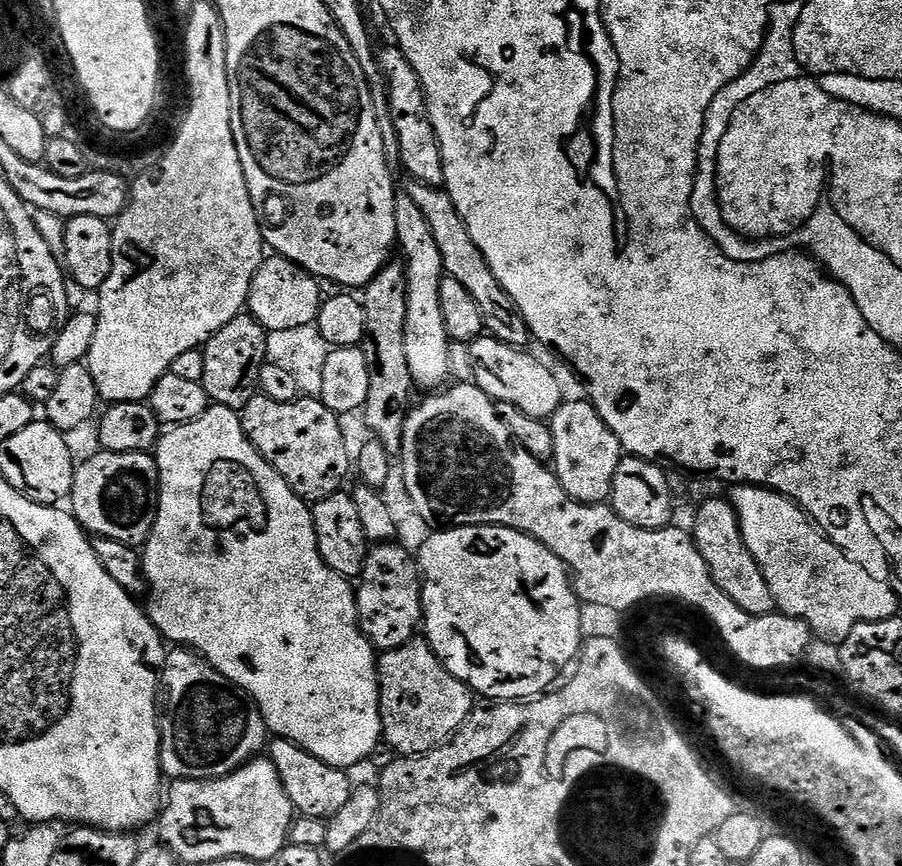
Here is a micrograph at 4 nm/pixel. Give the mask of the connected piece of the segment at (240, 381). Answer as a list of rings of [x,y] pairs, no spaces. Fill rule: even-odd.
[[[251,314],[236,316],[218,334],[214,334],[203,345],[206,358],[206,374],[203,378],[204,389],[212,404],[221,404],[227,408],[242,410],[258,394],[262,366],[268,360],[267,328],[256,321]]]

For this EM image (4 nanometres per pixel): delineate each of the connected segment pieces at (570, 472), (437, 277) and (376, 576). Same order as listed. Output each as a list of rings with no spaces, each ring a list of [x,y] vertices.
[[[565,399],[550,418],[554,454],[550,464],[558,482],[570,498],[583,504],[604,504],[611,497],[614,474],[622,459],[622,445],[614,430],[598,414],[598,410],[587,399]]]
[[[407,190],[396,193],[394,222],[398,248],[399,251],[404,251],[402,260],[408,269],[406,362],[410,362],[412,382],[416,386],[420,384],[444,386],[449,383],[452,370],[450,337],[440,301],[440,284],[446,275],[442,262],[442,250],[438,250],[438,242],[434,242],[434,234],[430,230],[430,222],[426,222],[426,214],[418,210],[418,202],[410,198]]]
[[[389,542],[387,544],[375,545],[369,551],[368,556],[364,559],[364,568],[360,571],[358,577],[358,587],[356,588],[356,619],[360,621],[360,629],[364,631],[364,637],[372,643],[373,648],[377,650],[391,650],[393,648],[401,648],[407,644],[409,640],[417,635],[418,629],[421,627],[424,618],[424,598],[422,595],[422,577],[418,567],[418,560],[415,555],[412,556],[407,552],[405,545],[400,542]]]

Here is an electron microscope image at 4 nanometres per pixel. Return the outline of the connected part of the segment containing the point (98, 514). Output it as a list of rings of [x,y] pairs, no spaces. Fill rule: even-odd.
[[[103,450],[97,451],[97,453],[97,456],[90,457],[84,465],[81,463],[76,469],[76,481],[72,487],[72,495],[70,497],[70,511],[72,515],[75,516],[81,528],[92,536],[105,536],[114,542],[122,542],[123,544],[133,546],[143,546],[147,544],[150,534],[154,530],[156,511],[160,505],[160,471],[156,465],[155,455],[153,455],[152,452],[105,452]]]

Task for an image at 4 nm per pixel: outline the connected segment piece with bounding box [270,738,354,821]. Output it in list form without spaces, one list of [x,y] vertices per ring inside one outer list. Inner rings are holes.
[[[273,739],[270,744],[270,758],[278,770],[278,776],[282,778],[282,786],[290,798],[293,809],[300,816],[313,816],[322,821],[327,821],[342,806],[346,806],[354,787],[349,773],[343,768],[335,768],[302,750],[297,744],[291,744],[288,740]]]

